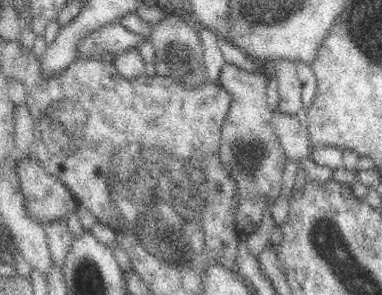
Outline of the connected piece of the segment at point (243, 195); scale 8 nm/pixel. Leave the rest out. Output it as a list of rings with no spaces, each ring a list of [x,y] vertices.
[[[225,65],[218,83],[232,95],[232,106],[230,107],[224,126],[221,128],[221,163],[230,171],[237,184],[239,195],[239,210],[236,213],[236,229],[240,236],[245,238],[255,233],[261,225],[263,211],[265,211],[266,200],[277,199],[282,186],[282,173],[285,162],[288,160],[284,149],[281,147],[277,136],[272,128],[272,113],[267,99],[267,84],[271,77],[262,73],[249,73],[234,67]]]

